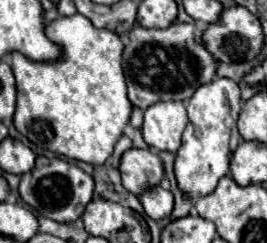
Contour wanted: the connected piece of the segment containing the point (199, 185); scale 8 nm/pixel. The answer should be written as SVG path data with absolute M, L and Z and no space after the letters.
M217 76L209 84L201 84L185 104L187 104L189 124L183 132L181 148L175 154L173 172L183 196L195 202L197 198L213 192L219 178L229 172L229 158L241 138L237 132L241 90L237 82Z

